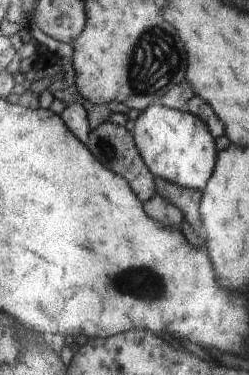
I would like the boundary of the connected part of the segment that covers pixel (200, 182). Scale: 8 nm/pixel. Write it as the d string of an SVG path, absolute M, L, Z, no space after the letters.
M155 104L144 109L135 120L134 140L145 165L154 175L184 188L204 190L213 173L218 150L207 125L196 115Z

